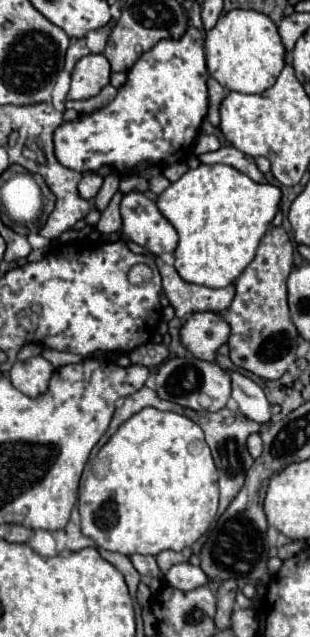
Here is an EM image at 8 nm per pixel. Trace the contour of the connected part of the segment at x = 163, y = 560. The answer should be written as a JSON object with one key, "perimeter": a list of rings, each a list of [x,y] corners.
{"perimeter":[[[166,550],[166,552],[160,552],[156,556],[156,562],[158,562],[158,568],[162,574],[166,574],[170,570],[170,566],[174,564],[180,564],[180,562],[186,562],[186,558],[182,556],[182,552],[174,552],[174,550]]]}

